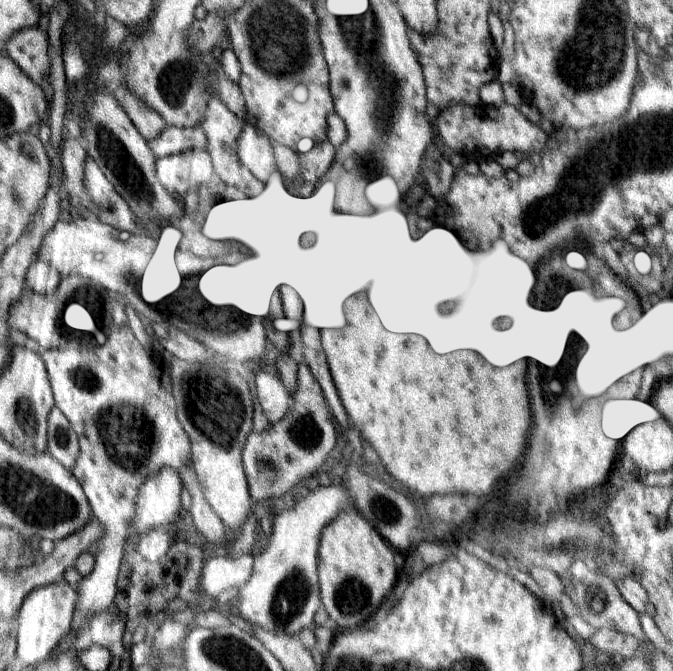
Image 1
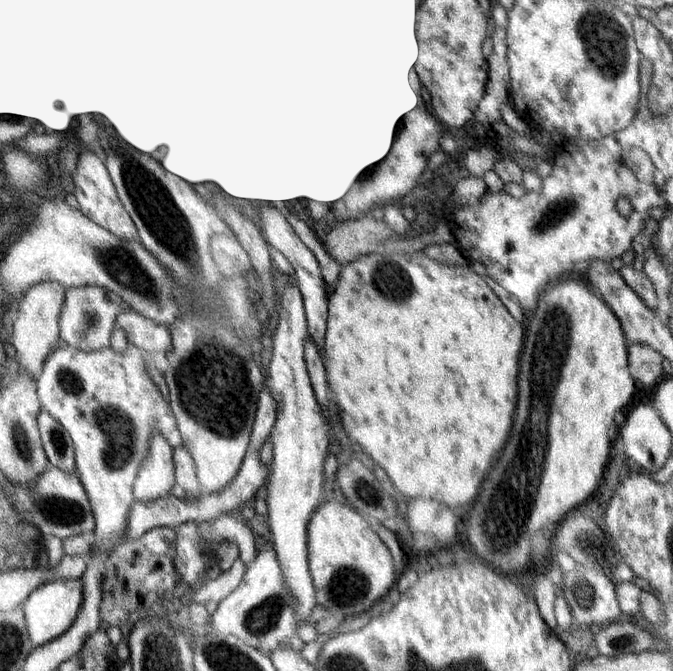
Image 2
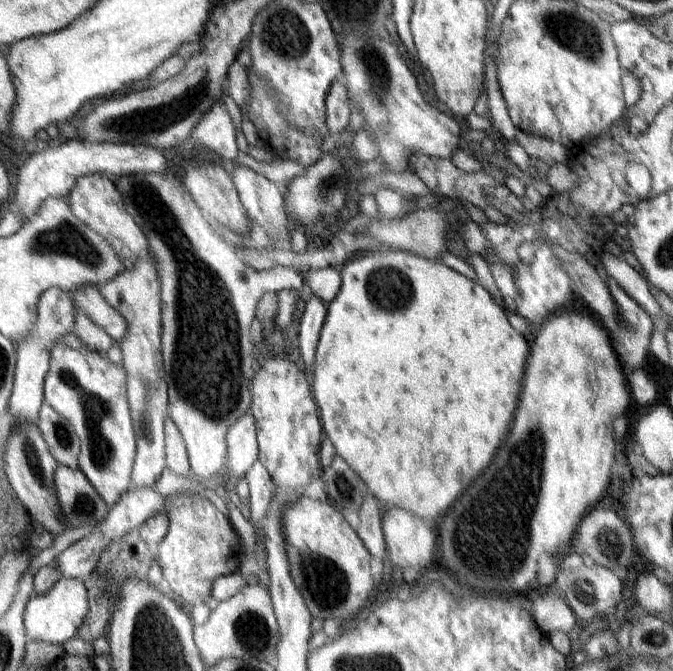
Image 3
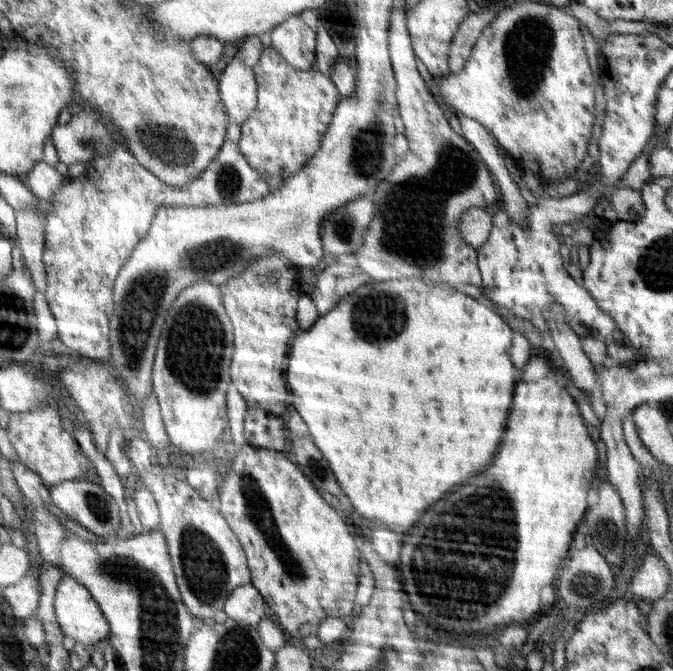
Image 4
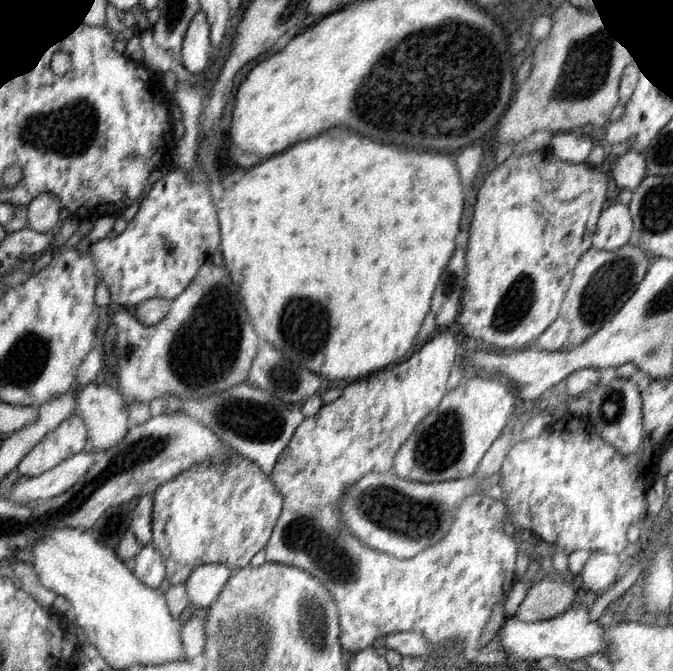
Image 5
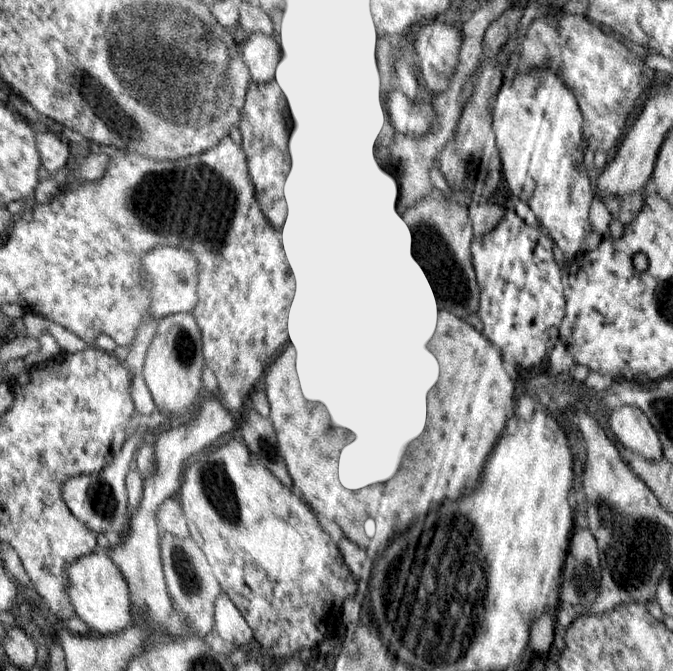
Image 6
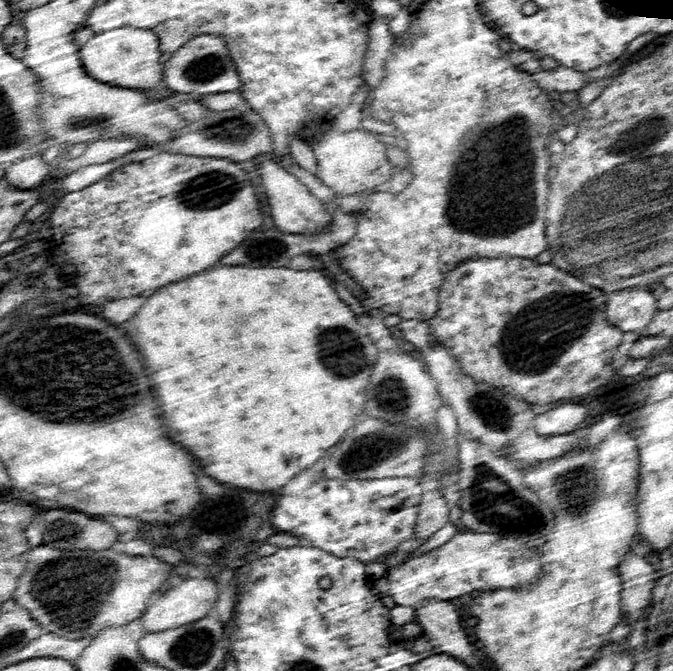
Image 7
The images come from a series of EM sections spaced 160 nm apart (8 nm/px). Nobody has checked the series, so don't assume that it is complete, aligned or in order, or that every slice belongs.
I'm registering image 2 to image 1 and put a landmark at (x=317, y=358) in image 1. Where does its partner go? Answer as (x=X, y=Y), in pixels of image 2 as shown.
(x=319, y=360)

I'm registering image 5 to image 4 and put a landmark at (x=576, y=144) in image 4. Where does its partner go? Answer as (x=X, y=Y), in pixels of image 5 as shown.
(x=31, y=285)

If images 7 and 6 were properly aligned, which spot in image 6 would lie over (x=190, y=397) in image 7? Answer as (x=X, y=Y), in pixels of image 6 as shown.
(x=424, y=478)

